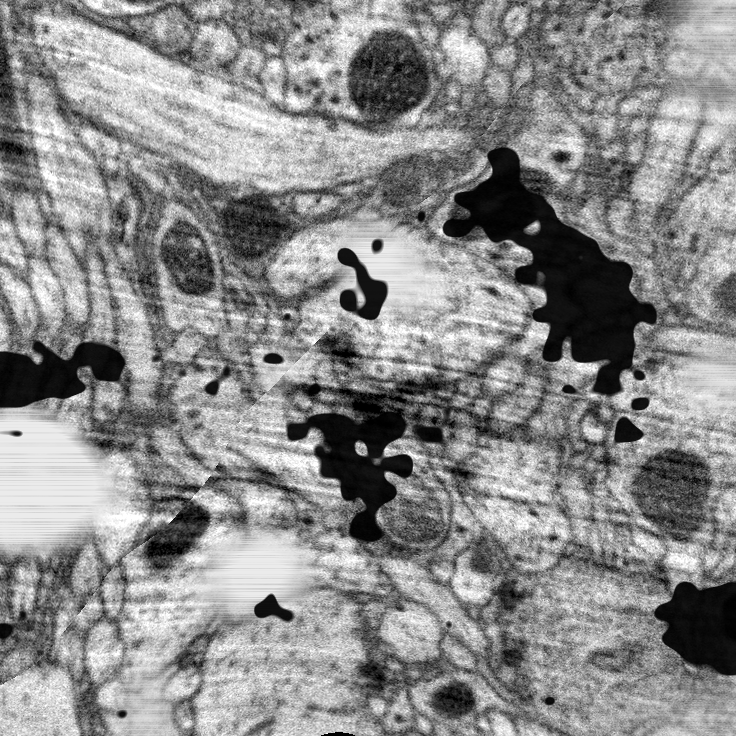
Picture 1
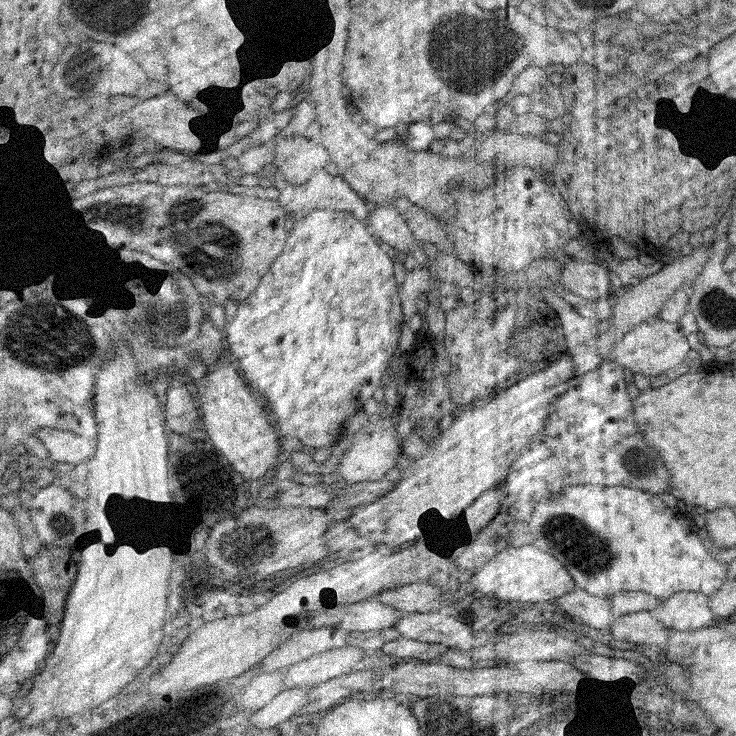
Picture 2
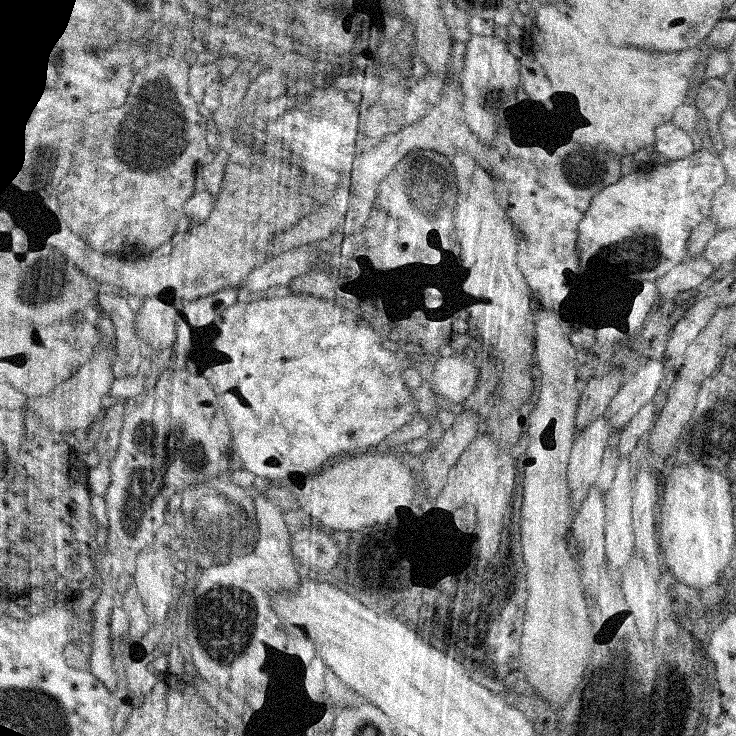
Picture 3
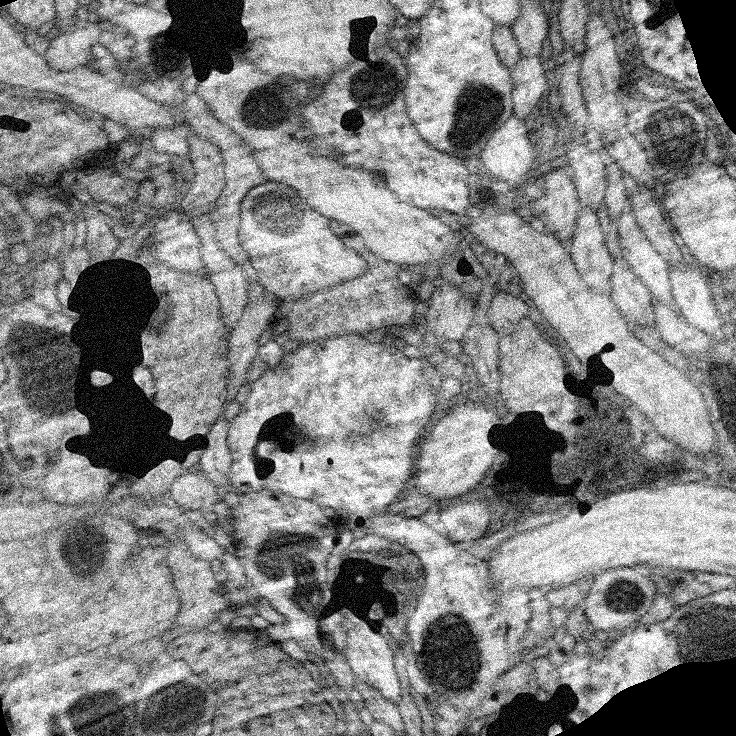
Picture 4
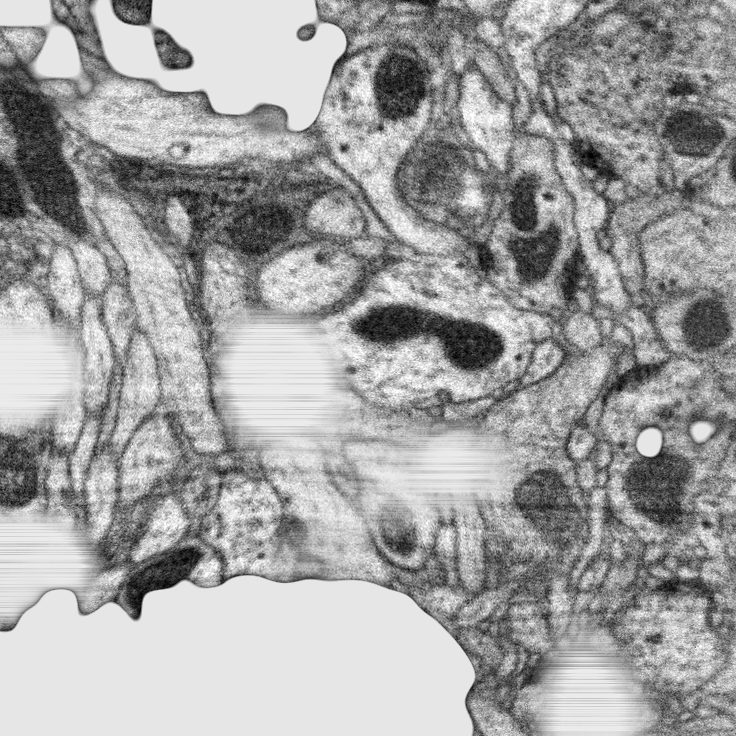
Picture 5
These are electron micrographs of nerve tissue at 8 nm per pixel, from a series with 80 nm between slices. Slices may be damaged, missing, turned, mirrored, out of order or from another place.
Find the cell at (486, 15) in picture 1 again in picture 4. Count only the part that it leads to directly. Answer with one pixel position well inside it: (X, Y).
(383, 709)

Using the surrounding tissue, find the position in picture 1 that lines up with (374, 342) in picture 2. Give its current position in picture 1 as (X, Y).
(392, 364)

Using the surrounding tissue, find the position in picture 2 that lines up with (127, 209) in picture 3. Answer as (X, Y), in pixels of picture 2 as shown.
(390, 68)

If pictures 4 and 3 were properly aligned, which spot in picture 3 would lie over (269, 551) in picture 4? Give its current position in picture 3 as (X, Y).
(157, 422)

